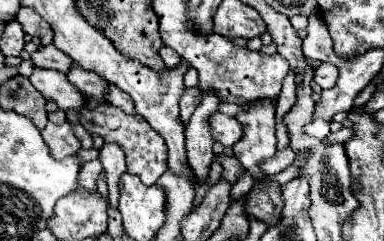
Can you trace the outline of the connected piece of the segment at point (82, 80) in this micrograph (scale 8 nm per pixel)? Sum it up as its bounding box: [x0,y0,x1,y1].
[68,64,106,108]

